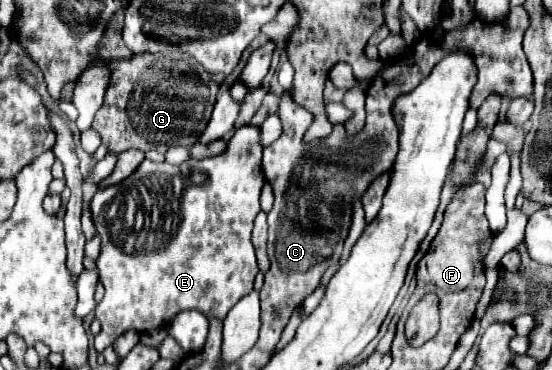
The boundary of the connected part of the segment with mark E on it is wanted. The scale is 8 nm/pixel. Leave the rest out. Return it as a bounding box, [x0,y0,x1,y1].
[90,126,262,352]

